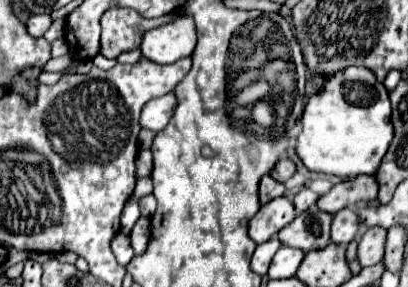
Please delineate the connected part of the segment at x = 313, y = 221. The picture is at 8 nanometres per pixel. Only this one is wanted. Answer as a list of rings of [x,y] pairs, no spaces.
[[[310,209],[300,215],[284,229],[278,231],[278,239],[282,245],[302,249],[304,253],[322,249],[330,243],[330,223],[332,215],[320,209]]]

